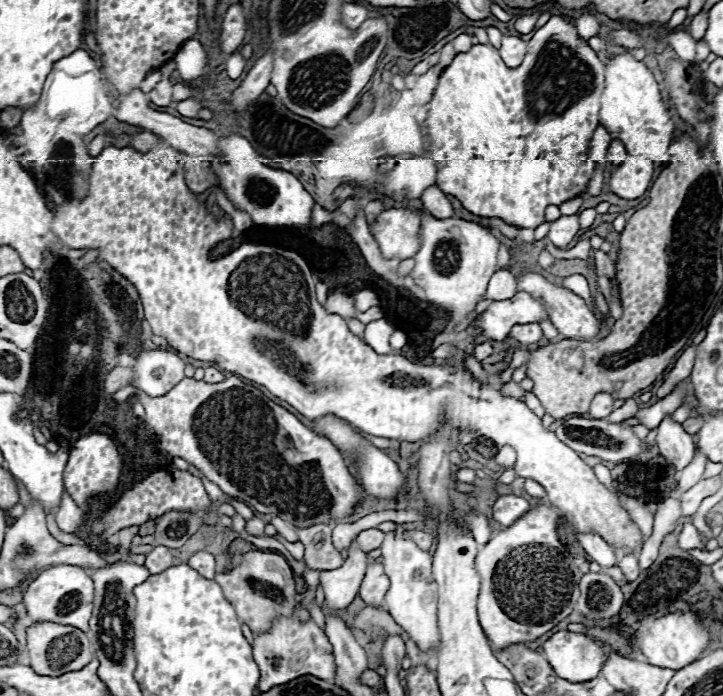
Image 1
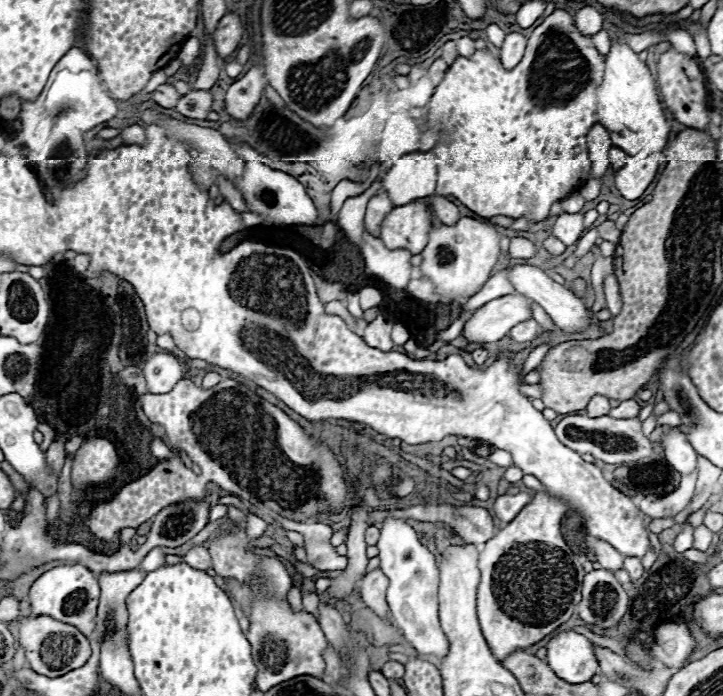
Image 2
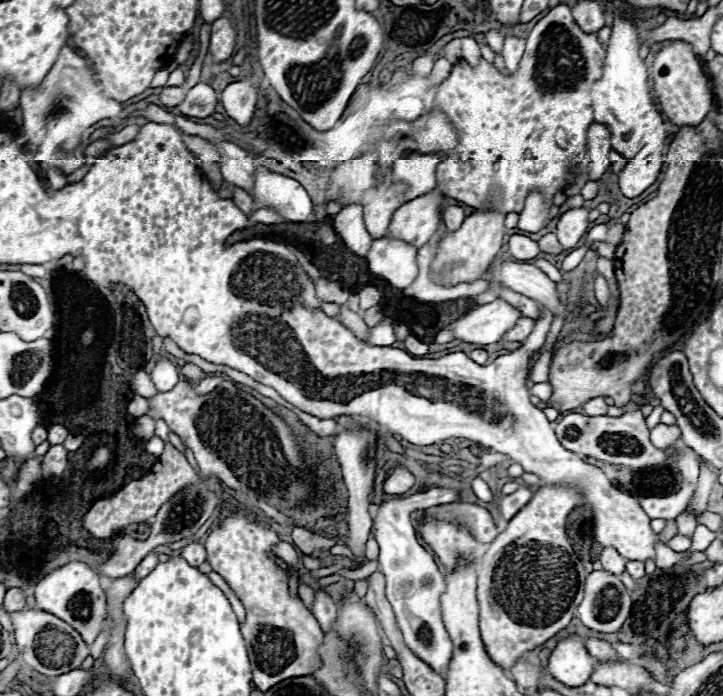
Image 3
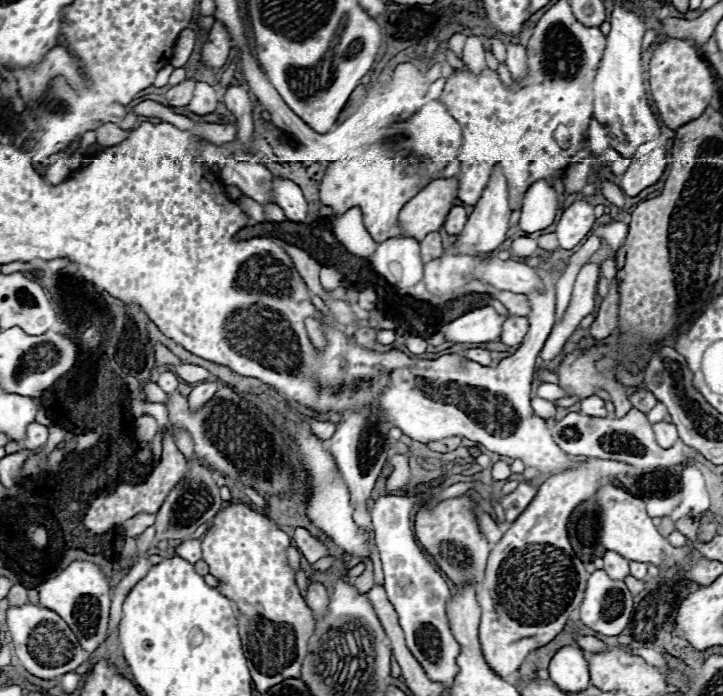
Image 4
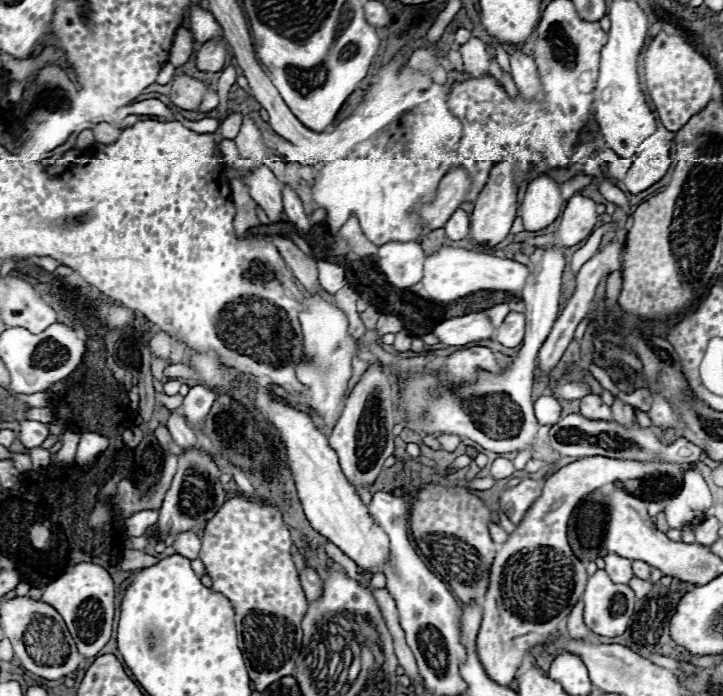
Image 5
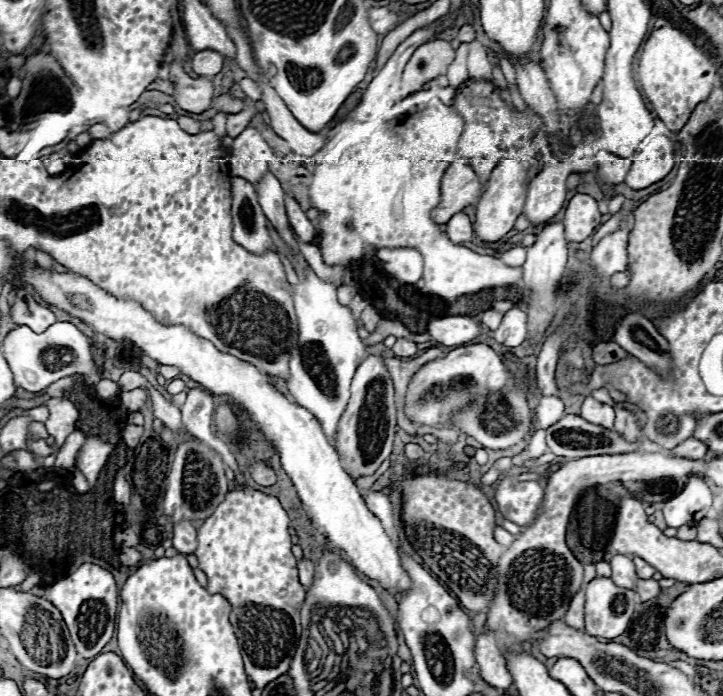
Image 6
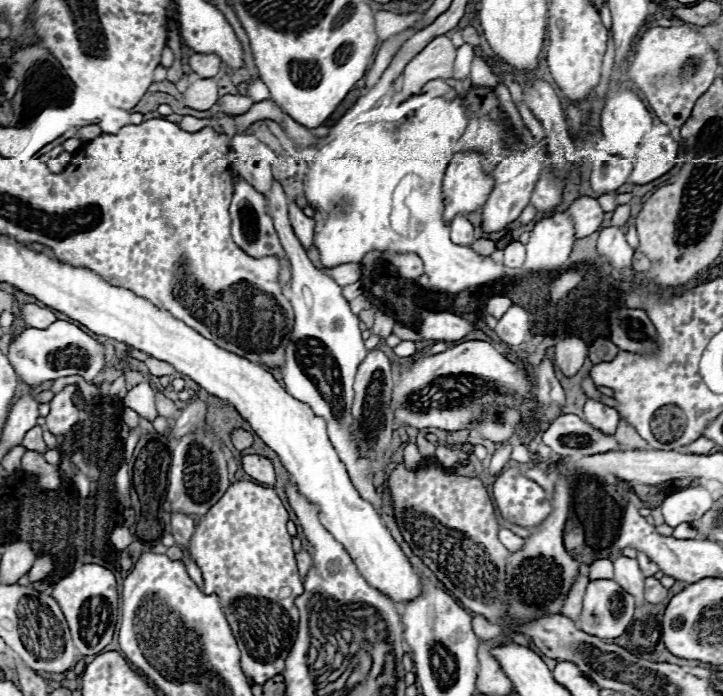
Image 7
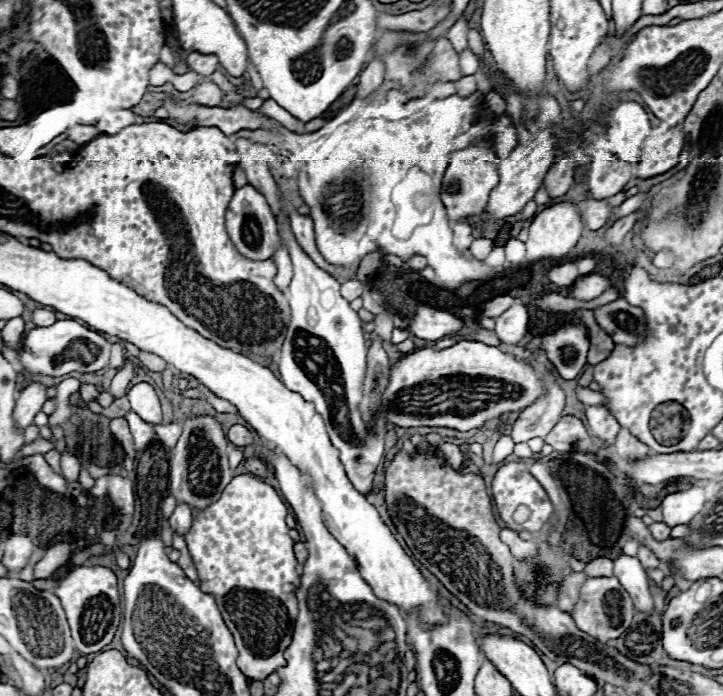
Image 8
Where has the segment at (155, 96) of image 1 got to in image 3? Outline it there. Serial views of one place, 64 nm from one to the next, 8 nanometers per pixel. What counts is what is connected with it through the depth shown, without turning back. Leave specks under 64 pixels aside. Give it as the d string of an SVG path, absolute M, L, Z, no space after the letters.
M164 86L162 92L158 94L160 102L164 106L170 106L170 108L172 106L178 106L184 100L184 96L186 96L186 90L184 88L176 88L176 86Z

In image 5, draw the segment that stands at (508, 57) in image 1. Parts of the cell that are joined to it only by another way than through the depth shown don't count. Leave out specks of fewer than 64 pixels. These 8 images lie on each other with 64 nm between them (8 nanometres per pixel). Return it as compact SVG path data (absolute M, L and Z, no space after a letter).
M508 48L512 78L522 96L532 96L538 90L538 70L530 56L526 56L520 48Z

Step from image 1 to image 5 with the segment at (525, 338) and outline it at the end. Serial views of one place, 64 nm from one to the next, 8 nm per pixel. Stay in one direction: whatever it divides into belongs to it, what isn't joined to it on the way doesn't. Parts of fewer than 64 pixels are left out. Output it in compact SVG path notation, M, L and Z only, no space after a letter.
M510 312L506 316L506 320L500 324L494 340L498 340L500 344L508 346L508 348L516 348L522 344L524 338L524 328L526 328L526 318L520 312Z

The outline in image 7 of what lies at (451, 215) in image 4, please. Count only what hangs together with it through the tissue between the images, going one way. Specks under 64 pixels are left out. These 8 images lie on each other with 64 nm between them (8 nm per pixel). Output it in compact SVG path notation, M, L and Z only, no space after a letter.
M456 216L450 222L450 236L452 236L452 242L460 246L468 246L474 242L474 228L466 216Z

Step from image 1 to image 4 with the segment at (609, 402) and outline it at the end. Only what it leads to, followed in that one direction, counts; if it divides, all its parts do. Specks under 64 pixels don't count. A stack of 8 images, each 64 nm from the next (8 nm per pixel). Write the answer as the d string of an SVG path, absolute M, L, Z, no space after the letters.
M600 396L584 398L580 404L582 404L582 412L588 416L608 416L608 412L604 408L604 400Z

